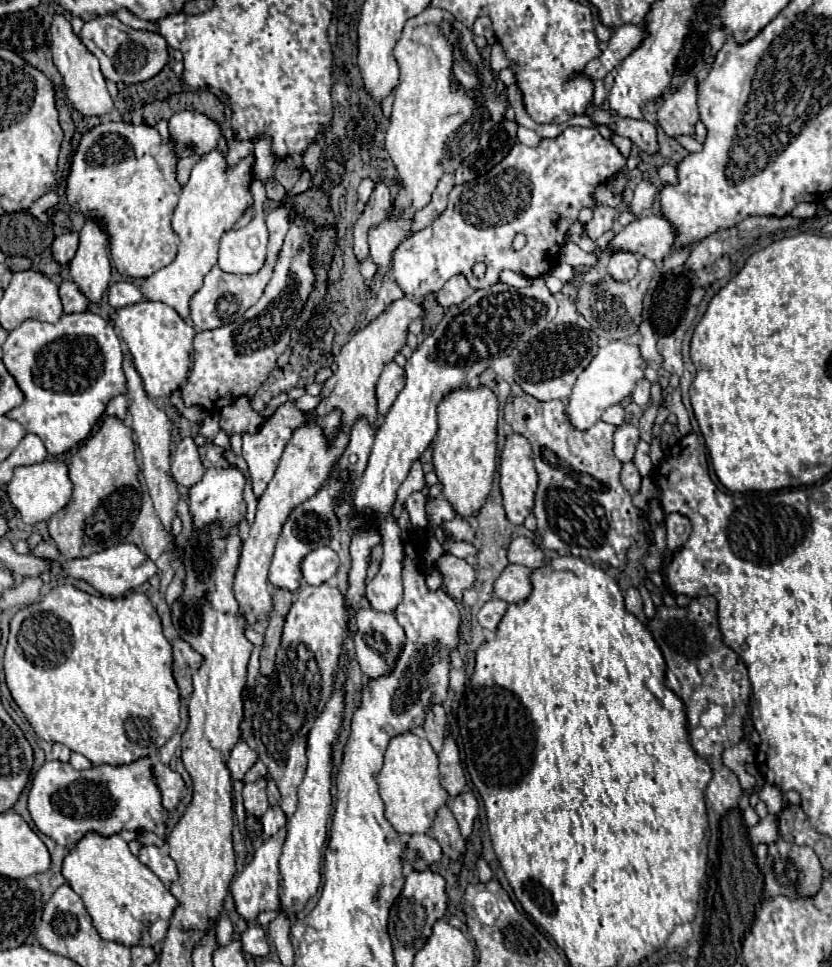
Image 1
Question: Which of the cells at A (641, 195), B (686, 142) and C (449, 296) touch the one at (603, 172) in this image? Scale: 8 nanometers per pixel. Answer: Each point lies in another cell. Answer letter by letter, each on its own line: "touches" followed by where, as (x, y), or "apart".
A: apart
B: apart
C: touches (453, 276)

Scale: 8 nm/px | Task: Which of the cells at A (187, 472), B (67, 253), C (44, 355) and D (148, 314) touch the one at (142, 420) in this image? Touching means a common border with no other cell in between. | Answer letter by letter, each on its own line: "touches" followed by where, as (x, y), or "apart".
A: touches (170, 470)
B: apart
C: touches (124, 372)
D: touches (139, 376)

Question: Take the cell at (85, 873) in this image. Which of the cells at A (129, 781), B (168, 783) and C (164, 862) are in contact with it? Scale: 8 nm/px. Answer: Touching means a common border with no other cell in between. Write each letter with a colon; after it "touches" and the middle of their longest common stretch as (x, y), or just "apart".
A: touches (93, 830)
B: apart
C: touches (151, 871)

